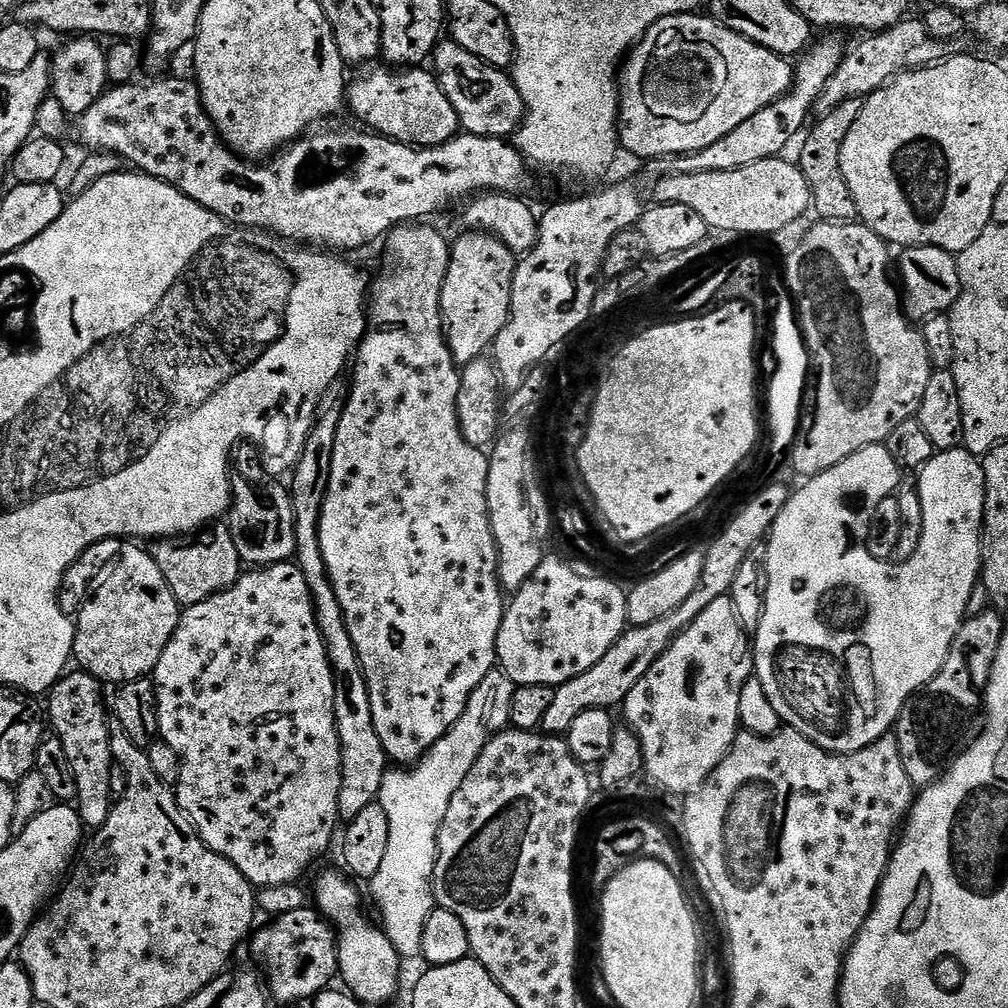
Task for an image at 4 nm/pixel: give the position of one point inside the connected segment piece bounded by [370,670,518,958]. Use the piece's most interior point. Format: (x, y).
(415, 798)

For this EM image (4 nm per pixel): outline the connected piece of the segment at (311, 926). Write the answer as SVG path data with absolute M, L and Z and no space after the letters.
M307 906L282 913L275 917L269 928L258 932L251 937L250 945L253 954L268 967L266 980L270 985L271 999L275 1003L276 1000L280 1004L311 1001L337 979L338 936L333 925L315 907Z

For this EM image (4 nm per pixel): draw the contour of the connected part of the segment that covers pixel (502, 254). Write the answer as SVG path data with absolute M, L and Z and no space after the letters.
M464 230L461 233L461 236L457 240L453 239L450 244L452 261L448 267L446 282L442 286L440 314L444 317L450 354L455 358L457 365L463 366L481 359L496 343L502 326L506 326L512 305L512 287L518 256L491 232Z

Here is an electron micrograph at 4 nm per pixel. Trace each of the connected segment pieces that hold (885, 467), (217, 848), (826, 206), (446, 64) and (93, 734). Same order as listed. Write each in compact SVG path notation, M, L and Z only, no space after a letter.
M871 444L866 446L862 450L858 450L854 454L850 454L850 458L846 458L842 462L838 462L838 466L834 466L830 470L826 470L822 474L811 477L807 482L801 486L797 492L793 491L789 495L788 501L784 509L778 514L778 518L772 524L772 531L766 540L766 548L768 544L768 552L766 551L766 609L768 608L768 616L764 616L760 620L760 625L756 628L756 636L754 632L754 676L755 679L761 680L761 682L768 686L770 685L770 675L772 674L772 652L776 652L776 648L780 648L780 644L785 642L799 642L799 644L820 644L820 651L823 648L832 648L832 652L840 652L840 656L848 656L848 660L852 660L852 676L856 676L856 692L860 692L860 704L856 704L856 732L852 732L852 736L844 736L844 740L824 740L824 744L828 744L828 752L842 752L850 753L862 750L866 746L870 746L875 740L881 740L883 736L889 735L893 731L896 720L900 716L901 710L906 707L908 700L911 696L915 696L921 688L924 688L928 683L932 681L942 670L942 666L946 662L946 658L950 654L952 649L952 643L956 640L956 635L958 630L963 626L966 617L969 615L970 609L968 609L968 603L972 600L972 595L975 594L976 588L978 592L978 585L982 580L982 561L984 559L984 549L986 547L986 541L984 539L984 507L986 506L986 486L984 485L984 466L983 463L977 457L973 456L967 448L961 446L959 448L951 448L948 452L943 454L937 454L932 457L932 460L925 466L925 468L919 469L918 479L924 484L924 496L926 502L922 508L922 514L926 518L926 534L924 536L924 548L914 548L916 551L916 560L912 560L912 564L902 566L900 568L891 568L891 566L885 566L884 564L876 564L876 559L868 557L868 552L865 548L859 548L860 545L860 535L862 530L866 530L866 525L868 524L868 515L872 513L872 504L875 500L881 500L884 498L884 492L890 490L897 490L899 485L902 483L902 470L894 462L894 458L887 450L884 444Z
M294 562L269 564L245 571L225 592L206 598L194 606L184 608L174 630L172 640L162 650L154 673L160 740L170 745L180 759L180 782L175 785L176 799L204 840L204 844L218 855L225 856L257 889L295 884L300 875L327 850L336 832L340 814L342 790L342 754L336 729L336 675L328 660L328 645L318 630L316 611L312 605L312 591L306 586L302 570Z
M863 99L842 102L842 106L825 113L816 125L813 123L803 137L798 163L812 191L812 208L821 221L846 224L857 219L854 194L850 194L850 186L842 174L842 142L846 142L846 134L850 134L863 109Z
M450 38L441 39L436 45L431 63L436 64L435 78L446 98L450 98L450 106L454 106L464 132L475 136L515 137L516 129L524 123L526 115L524 99L505 69L490 66L482 62L482 58L474 58L470 50L462 50L462 46Z
M75 671L61 676L60 681L50 689L48 704L46 700L46 716L51 731L59 736L62 746L66 746L66 758L70 758L72 763L80 819L89 829L95 830L103 826L106 818L110 818L114 807L112 728L108 724L110 712L104 709L104 696L100 693L101 681L86 671Z

